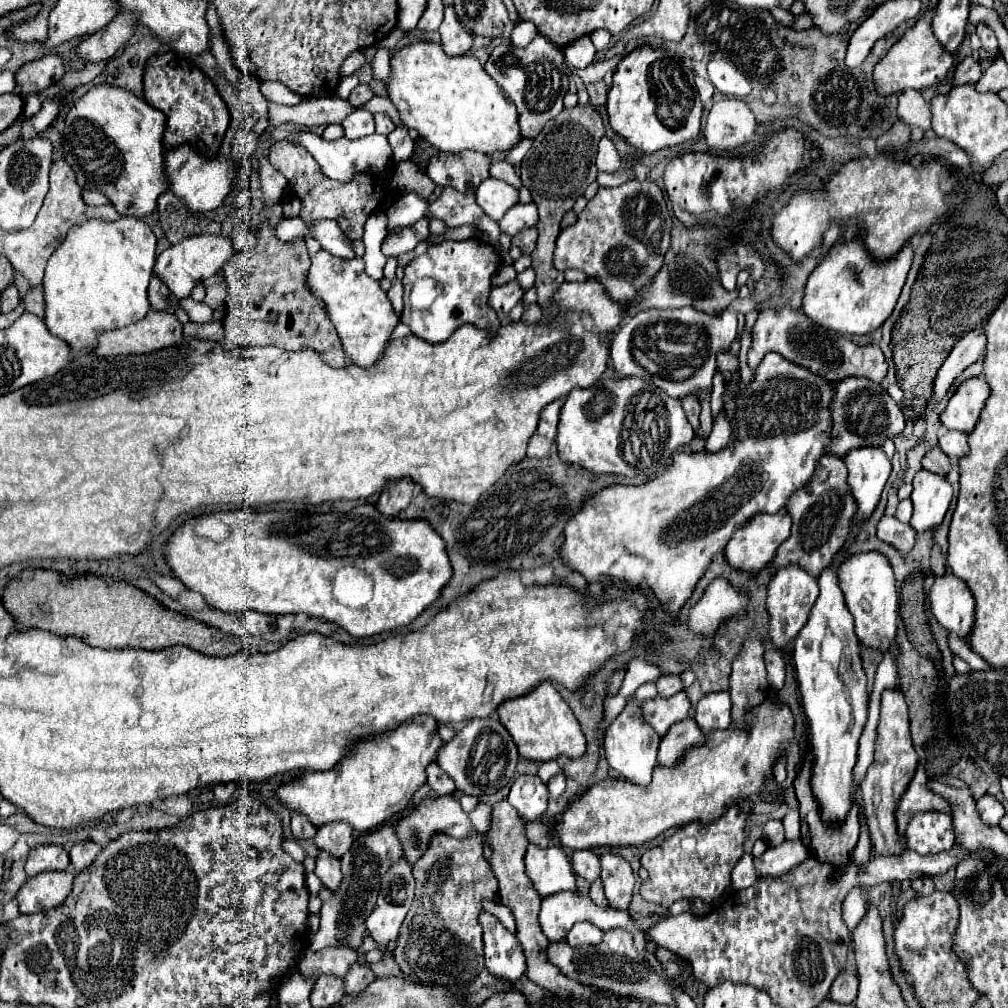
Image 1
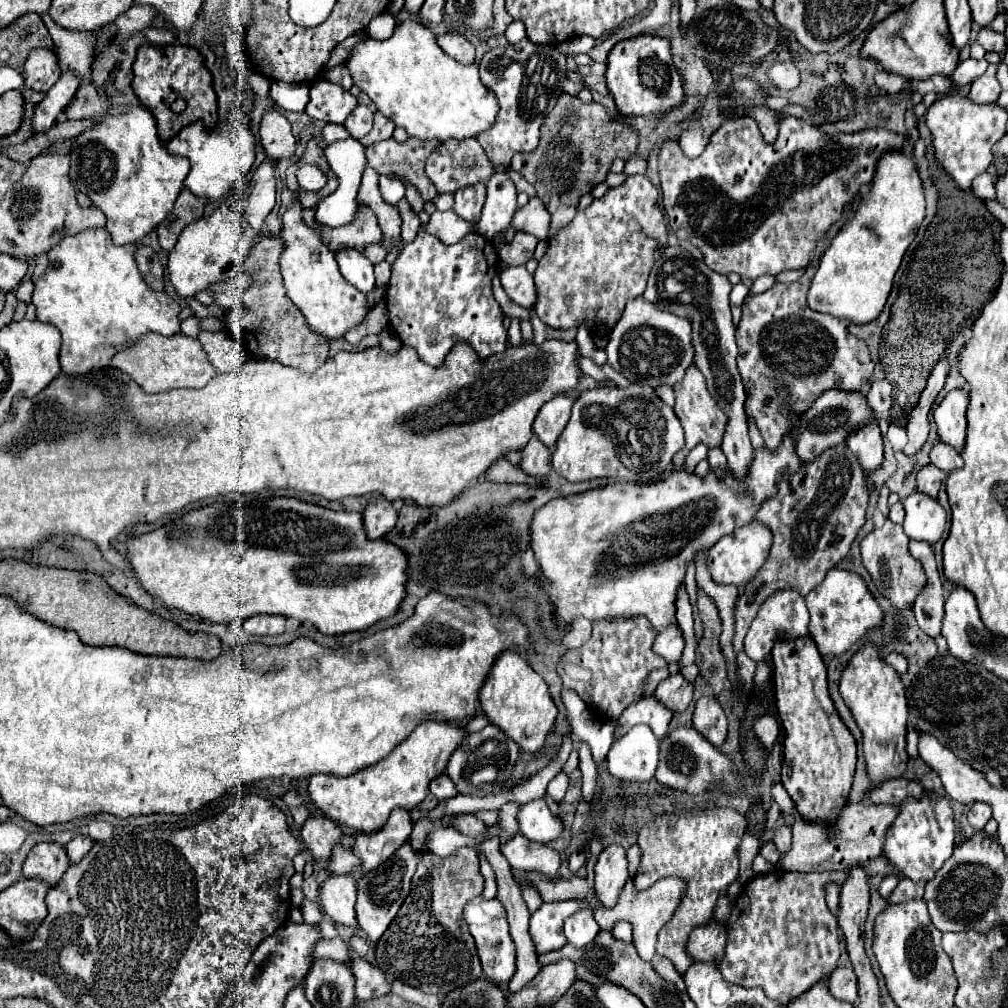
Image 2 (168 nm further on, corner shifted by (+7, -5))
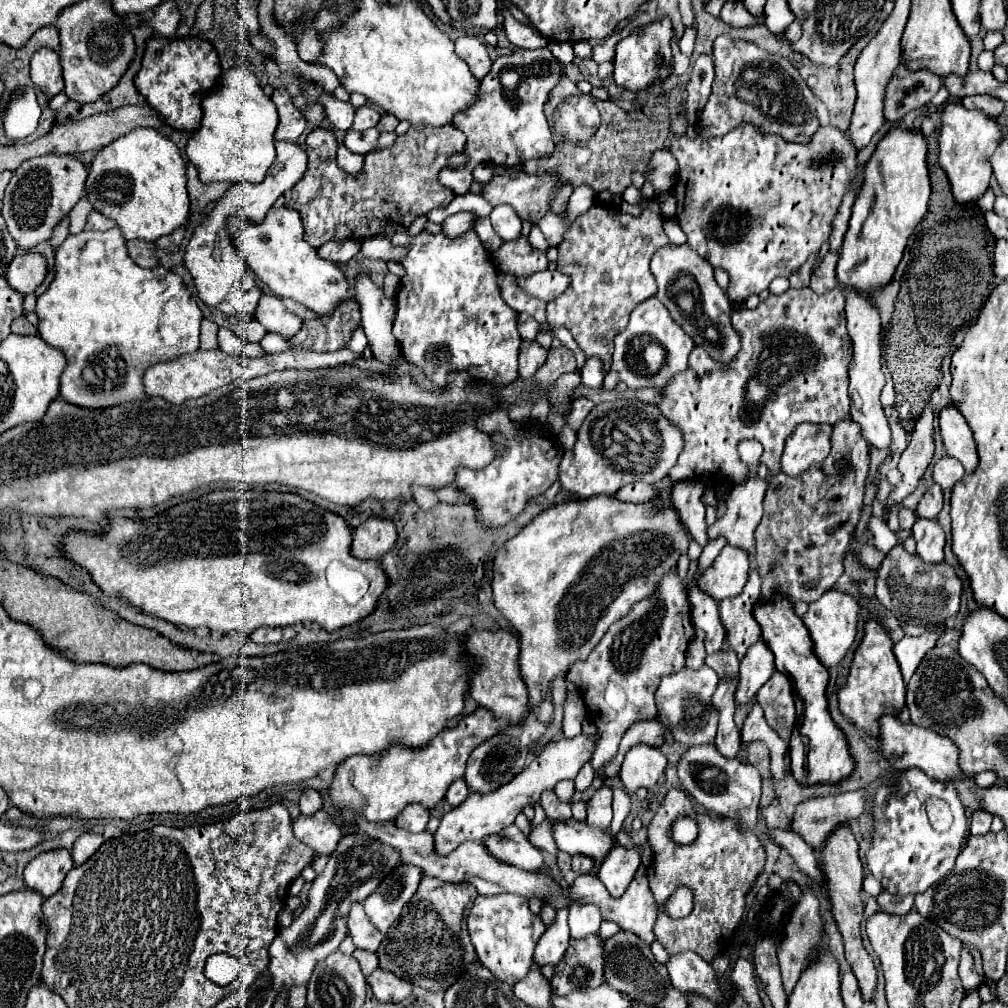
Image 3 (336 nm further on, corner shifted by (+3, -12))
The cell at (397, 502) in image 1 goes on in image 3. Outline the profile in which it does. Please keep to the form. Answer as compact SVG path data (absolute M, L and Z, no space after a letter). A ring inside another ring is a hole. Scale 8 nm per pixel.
M368 518L358 528L354 528L352 554L358 560L380 560L396 542L398 534L390 520Z

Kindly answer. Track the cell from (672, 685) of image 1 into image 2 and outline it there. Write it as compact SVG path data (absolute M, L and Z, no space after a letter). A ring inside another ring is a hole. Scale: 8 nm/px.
M680 673L670 675L658 683L654 697L660 699L672 711L684 711L684 709L688 709L688 705L692 701L692 683L684 681L684 677Z

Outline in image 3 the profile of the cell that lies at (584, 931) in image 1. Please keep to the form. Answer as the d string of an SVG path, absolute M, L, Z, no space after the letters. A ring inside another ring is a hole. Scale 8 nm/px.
M570 904L568 908L568 924L570 924L570 934L572 938L586 938L590 934L596 934L602 922L600 910L594 904Z

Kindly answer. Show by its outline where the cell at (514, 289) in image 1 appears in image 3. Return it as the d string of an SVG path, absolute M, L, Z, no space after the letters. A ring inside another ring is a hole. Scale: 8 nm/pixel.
M560 270L536 272L530 278L520 278L520 288L524 288L526 292L540 300L550 302L568 288L568 276L564 276Z

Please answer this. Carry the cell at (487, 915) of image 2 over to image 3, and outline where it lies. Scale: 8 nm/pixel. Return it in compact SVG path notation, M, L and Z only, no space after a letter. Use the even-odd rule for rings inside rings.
M510 892L500 896L478 896L468 914L468 932L480 962L506 984L516 984L528 974L534 946L544 930L546 924L540 920L540 916L530 912L528 900Z

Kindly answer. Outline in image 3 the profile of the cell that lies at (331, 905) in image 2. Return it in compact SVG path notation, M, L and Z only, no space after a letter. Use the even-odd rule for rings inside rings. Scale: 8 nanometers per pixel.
M352 904L350 916L348 916L348 930L356 948L368 950L368 952L378 950L382 942L382 932L378 932L378 928L368 920L362 904Z

